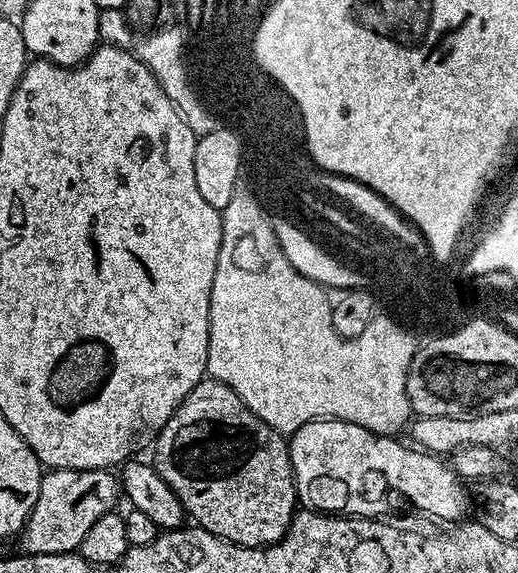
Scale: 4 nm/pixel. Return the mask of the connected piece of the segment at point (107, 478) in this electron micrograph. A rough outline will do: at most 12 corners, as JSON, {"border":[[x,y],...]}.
{"border":[[49,469],[19,540],[80,550],[118,497],[109,469]]}

